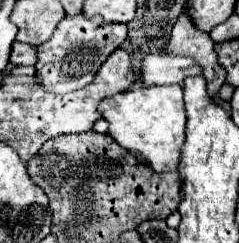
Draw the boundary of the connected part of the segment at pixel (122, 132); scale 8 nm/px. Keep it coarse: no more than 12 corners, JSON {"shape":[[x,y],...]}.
{"shape":[[182,87],[102,99],[108,135],[156,173],[184,145]]}

